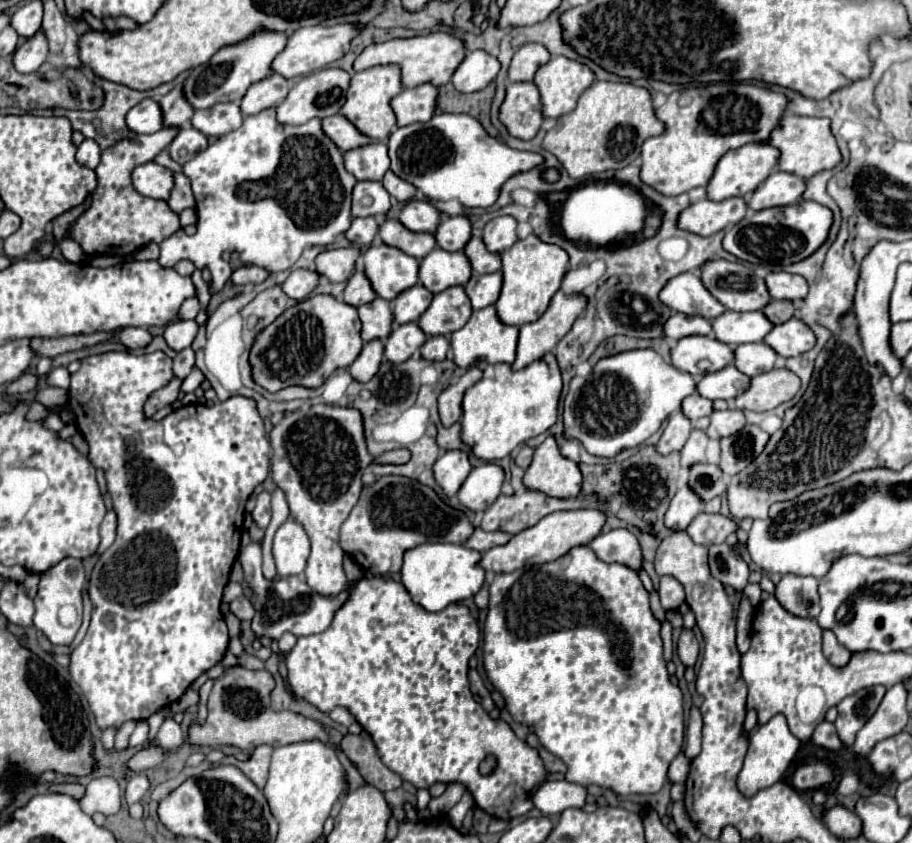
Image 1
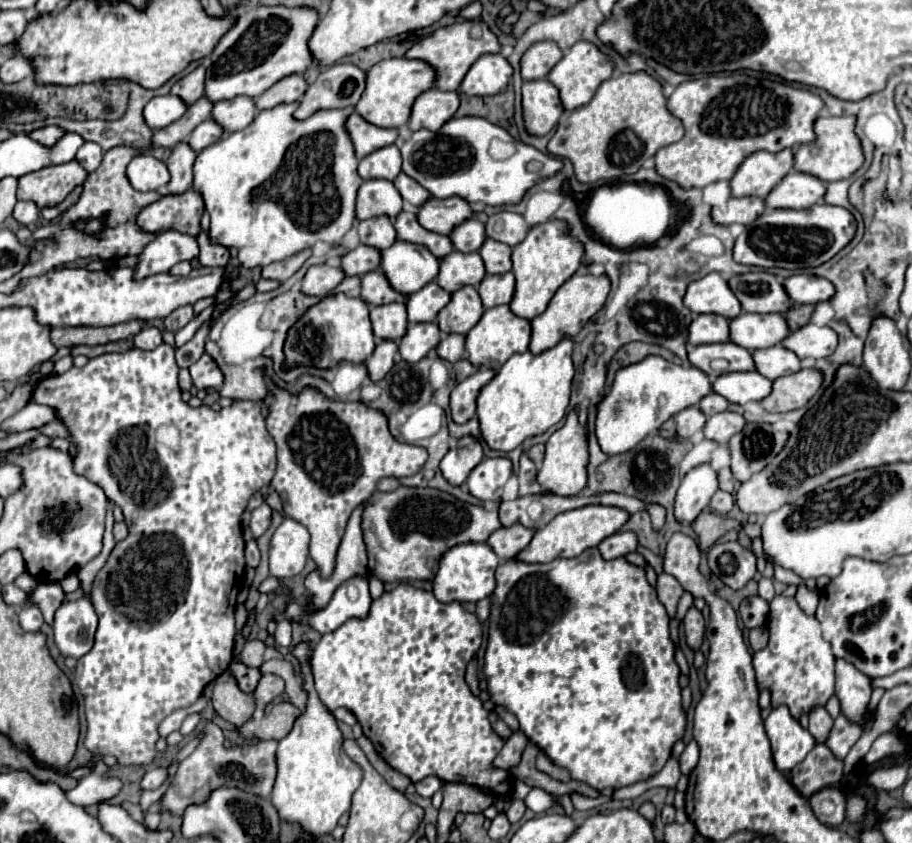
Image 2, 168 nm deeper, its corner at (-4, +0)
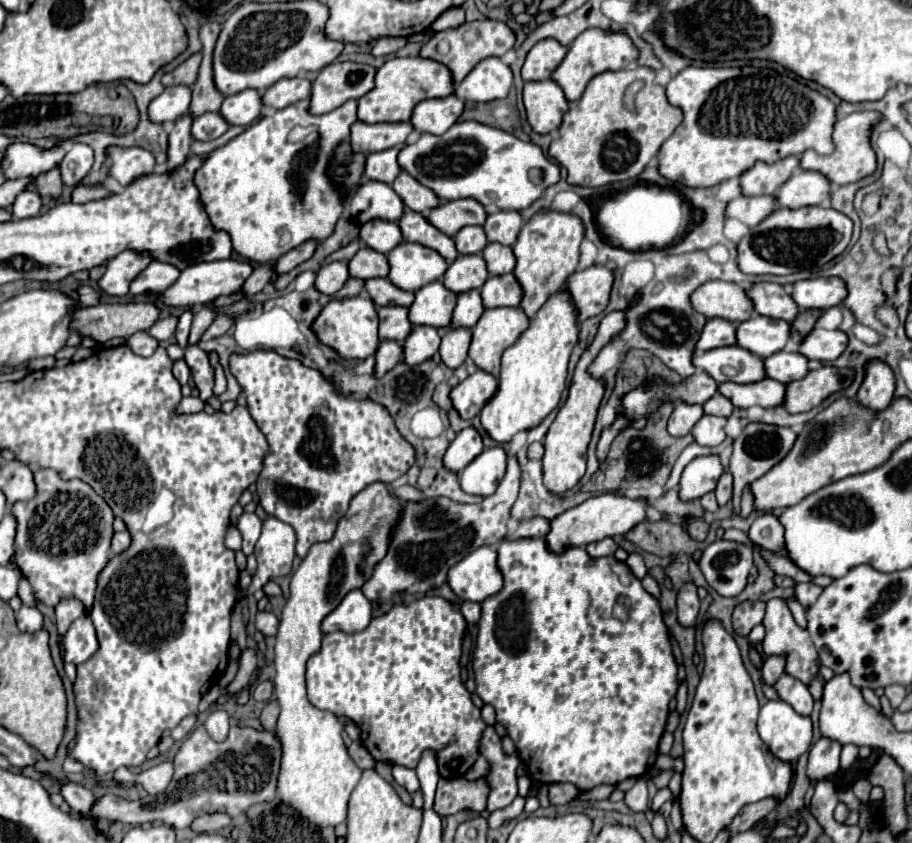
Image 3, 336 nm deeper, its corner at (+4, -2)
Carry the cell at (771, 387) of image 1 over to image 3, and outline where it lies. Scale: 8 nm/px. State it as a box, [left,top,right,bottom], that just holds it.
[783,366,855,414]

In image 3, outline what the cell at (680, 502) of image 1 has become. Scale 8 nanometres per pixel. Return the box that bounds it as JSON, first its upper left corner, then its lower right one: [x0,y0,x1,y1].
[679,456,725,500]

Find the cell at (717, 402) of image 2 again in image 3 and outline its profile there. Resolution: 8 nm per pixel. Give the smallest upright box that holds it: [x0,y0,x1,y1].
[703,392,733,418]

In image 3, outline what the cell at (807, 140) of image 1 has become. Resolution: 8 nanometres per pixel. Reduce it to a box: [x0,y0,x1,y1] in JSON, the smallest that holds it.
[801,112,883,184]

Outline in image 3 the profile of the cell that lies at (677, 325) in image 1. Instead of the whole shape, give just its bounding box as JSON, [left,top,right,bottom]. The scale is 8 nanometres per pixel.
[697,318,735,350]

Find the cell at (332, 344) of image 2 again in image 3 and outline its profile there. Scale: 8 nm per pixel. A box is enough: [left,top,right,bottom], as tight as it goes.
[313,296,379,360]

